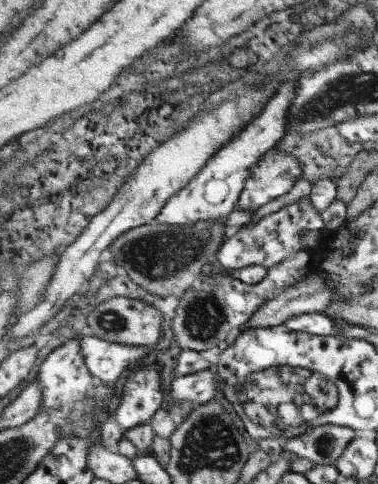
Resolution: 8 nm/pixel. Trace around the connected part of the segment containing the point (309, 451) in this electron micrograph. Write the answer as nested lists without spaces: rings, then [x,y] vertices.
[[[325,424],[283,441],[282,446],[284,450],[315,464],[338,463],[341,454],[355,436],[357,430],[351,427]]]

